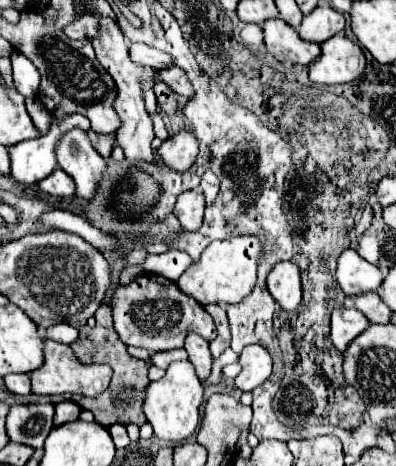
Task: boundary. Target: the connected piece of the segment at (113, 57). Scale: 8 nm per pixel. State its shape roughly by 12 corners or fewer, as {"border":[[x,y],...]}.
{"border":[[99,18],[93,38],[101,66],[117,82],[117,144],[129,162],[153,162],[153,124],[139,78],[153,68],[129,60],[119,24]]}

